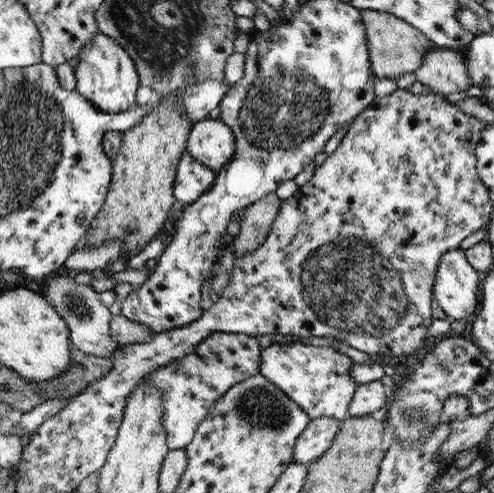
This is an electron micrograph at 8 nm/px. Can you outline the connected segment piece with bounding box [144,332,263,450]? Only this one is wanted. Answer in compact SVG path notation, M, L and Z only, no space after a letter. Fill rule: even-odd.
M218 332L213 333L195 348L194 352L173 360L166 366L160 366L150 372L144 379L154 383L163 393L163 424L166 426L168 444L171 450L185 449L195 438L199 424L210 414L210 408L236 383L251 376L260 374L262 366L262 350L254 336L246 334Z

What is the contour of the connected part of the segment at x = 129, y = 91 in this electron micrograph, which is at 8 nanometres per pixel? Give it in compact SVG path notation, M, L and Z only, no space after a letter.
M97 32L80 52L80 62L75 66L75 90L102 112L118 113L128 110L136 102L139 71L135 59L118 41L106 33Z

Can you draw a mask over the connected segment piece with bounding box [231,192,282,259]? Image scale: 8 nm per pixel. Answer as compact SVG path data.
M271 192L271 195L267 195L247 208L239 222L240 233L231 244L236 259L260 247L266 241L266 236L270 233L281 205L282 200L276 197L275 192Z

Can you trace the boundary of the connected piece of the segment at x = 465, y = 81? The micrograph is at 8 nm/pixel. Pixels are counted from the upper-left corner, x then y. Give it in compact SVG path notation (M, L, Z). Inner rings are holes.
M432 49L424 55L422 66L414 71L417 87L420 85L439 92L465 92L472 84L471 75L464 60L452 49Z

